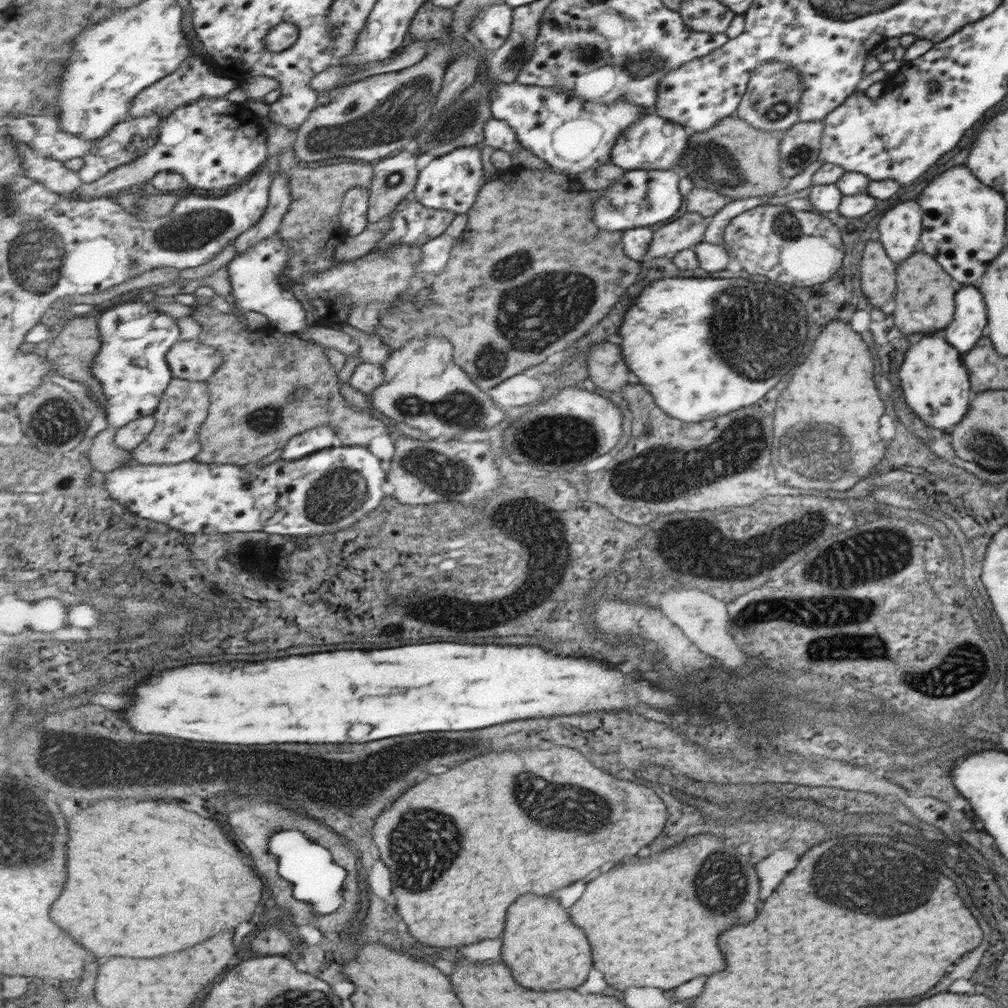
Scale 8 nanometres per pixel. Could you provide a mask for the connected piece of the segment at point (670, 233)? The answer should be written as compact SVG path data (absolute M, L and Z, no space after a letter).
M687 212L673 222L665 223L654 231L654 237L649 245L647 256L659 258L659 256L665 256L666 252L676 253L680 250L688 249L689 245L701 242L703 240L703 231L706 228L705 222L709 222L709 218L705 220L705 216L697 212Z

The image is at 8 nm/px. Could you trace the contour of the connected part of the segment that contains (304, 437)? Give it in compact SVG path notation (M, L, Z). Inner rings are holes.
M320 426L294 436L282 449L282 460L299 460L338 444L338 434L332 426Z

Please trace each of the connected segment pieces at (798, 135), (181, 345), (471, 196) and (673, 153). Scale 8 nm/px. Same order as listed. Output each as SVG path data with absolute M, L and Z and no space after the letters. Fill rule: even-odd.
M799 122L780 134L778 167L781 176L790 178L801 174L811 162L815 162L820 147L823 123Z
M198 339L177 341L166 357L174 378L192 381L209 381L227 361L223 353Z
M481 145L458 148L443 156L435 157L420 171L413 192L414 198L429 208L468 213L476 203L484 178Z
M647 113L618 136L611 151L611 160L627 171L676 170L679 159L689 148L689 133L679 123L661 118L657 113Z

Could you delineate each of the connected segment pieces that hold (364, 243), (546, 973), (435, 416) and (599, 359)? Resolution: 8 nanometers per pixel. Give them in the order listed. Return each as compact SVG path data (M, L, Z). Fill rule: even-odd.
M390 214L381 222L370 223L361 234L349 235L339 243L335 251L336 263L357 263L364 256L371 253L385 233L392 227Z
M523 896L507 914L507 930L503 936L503 960L511 966L515 980L533 990L563 990L577 988L593 970L589 940L577 924L571 922L567 910L555 898Z
M413 338L393 351L382 367L385 380L372 392L371 403L389 422L420 429L428 438L457 439L467 430L489 430L507 418L504 405L491 398L488 391L477 386L474 379L453 362L453 344L449 338Z
M603 342L591 345L586 364L589 377L601 389L617 392L640 382L640 378L628 367L619 344Z

